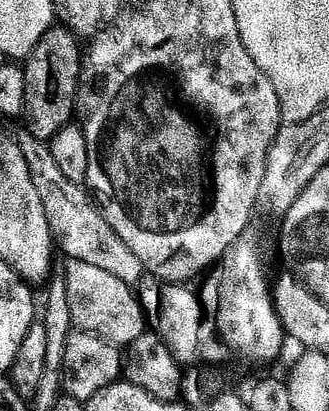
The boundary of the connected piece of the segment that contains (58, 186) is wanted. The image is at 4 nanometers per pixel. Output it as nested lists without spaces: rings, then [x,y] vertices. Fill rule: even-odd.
[[[30,133],[20,135],[18,140],[22,154],[26,157],[26,162],[30,167],[34,186],[45,205],[46,217],[49,219],[55,246],[61,252],[64,250],[68,259],[77,259],[87,263],[97,262],[96,247],[102,246],[104,239],[111,240],[114,235],[102,211],[100,215],[99,209],[88,200],[89,192],[83,186],[66,181],[66,177],[62,177],[62,169],[58,169],[58,161],[54,161],[47,142],[35,139]]]

